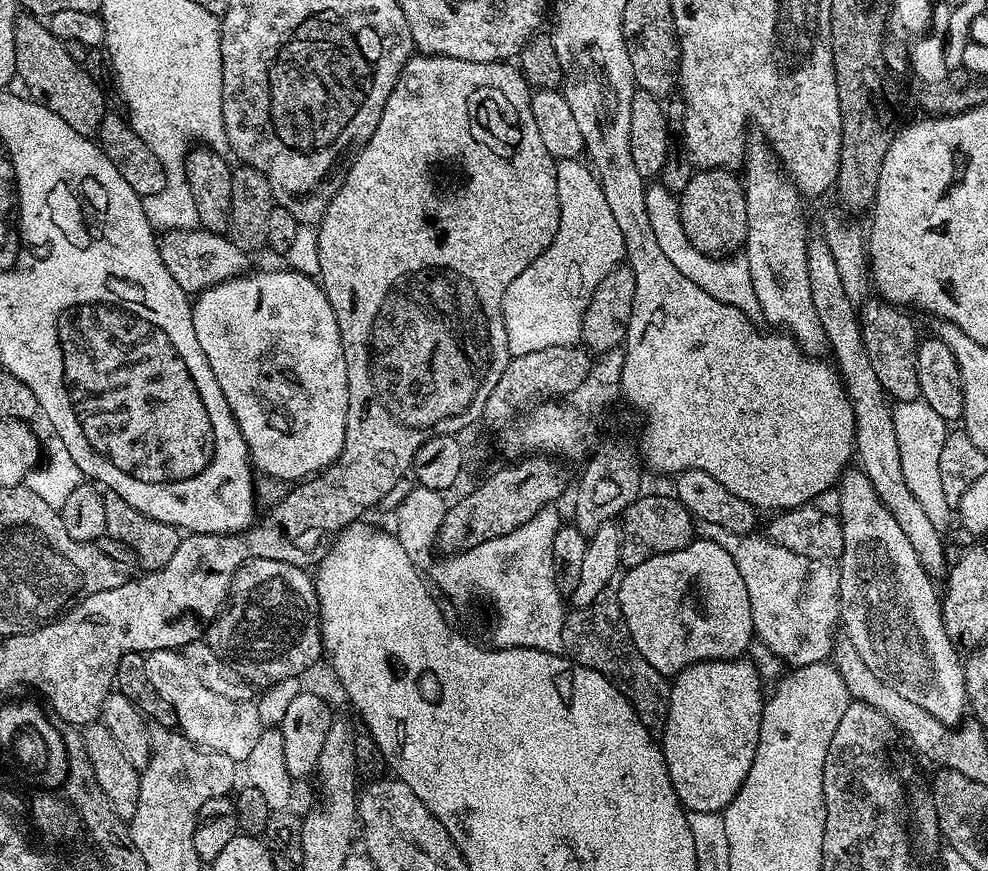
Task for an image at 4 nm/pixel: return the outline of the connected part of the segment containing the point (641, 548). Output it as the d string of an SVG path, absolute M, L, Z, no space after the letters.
M637 495L636 501L622 513L620 525L620 563L625 569L638 566L658 554L673 552L691 544L694 539L694 517L675 495Z

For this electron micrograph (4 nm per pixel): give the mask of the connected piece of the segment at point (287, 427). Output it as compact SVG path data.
M301 272L243 274L207 288L192 306L194 334L238 422L257 473L273 481L303 482L330 467L344 450L348 383L338 322L324 289Z

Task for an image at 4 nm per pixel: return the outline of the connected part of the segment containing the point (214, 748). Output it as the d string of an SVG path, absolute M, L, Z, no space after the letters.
M163 648L147 653L144 656L144 665L151 684L158 690L158 694L169 702L176 715L179 731L184 733L191 744L196 744L208 752L226 754L226 758L237 762L247 761L250 750L254 750L254 745L258 743L258 734L262 731L259 710L252 700L235 700L220 694L218 688L213 688L195 675L191 665L187 664L183 655L175 648Z

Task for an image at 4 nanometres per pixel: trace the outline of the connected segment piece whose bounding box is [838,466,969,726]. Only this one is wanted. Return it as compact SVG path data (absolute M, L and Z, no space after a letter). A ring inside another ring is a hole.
M849 467L838 481L838 489L840 488L840 512L838 511L838 519L844 526L844 552L838 558L838 571L840 575L839 623L842 625L842 632L844 628L845 634L843 635L848 642L853 644L858 654L862 656L862 661L866 662L866 666L882 682L888 683L894 690L898 690L898 693L902 694L903 698L910 699L915 705L922 707L927 713L933 715L939 722L956 726L965 719L966 713L969 711L968 695L966 694L966 686L964 685L962 658L956 654L957 645L949 638L948 631L944 625L944 614L941 601L938 599L938 588L936 592L935 586L932 585L935 584L933 577L929 576L927 570L920 565L920 559L914 550L914 546L910 546L910 541L906 539L906 534L902 534L902 526L898 526L898 522L894 522L894 514L890 514L890 510L886 510L886 506L878 498L874 486L870 482L870 478L866 478L866 474L859 467L852 467Z

